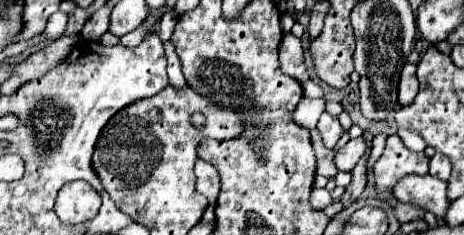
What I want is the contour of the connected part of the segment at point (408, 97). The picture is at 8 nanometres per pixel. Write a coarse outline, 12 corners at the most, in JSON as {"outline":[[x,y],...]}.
{"outline":[[407,63],[399,81],[399,103],[409,105],[419,91],[415,65]]}

